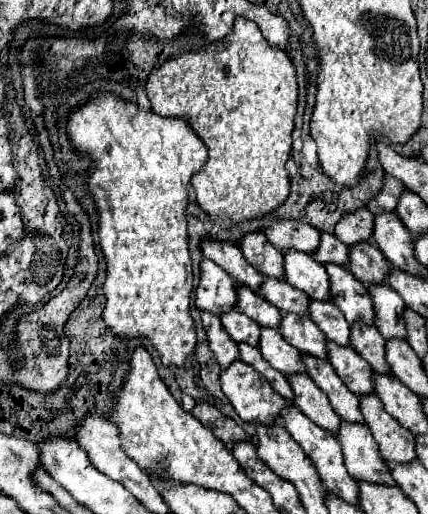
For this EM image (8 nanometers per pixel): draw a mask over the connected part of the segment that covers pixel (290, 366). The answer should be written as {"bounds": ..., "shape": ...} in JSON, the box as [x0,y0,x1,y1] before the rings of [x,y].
{"bounds":[258,327,306,375],"shape":[[[262,327],[258,349],[260,349],[262,357],[280,373],[284,373],[284,375],[306,373],[306,367],[300,359],[300,351],[296,351],[292,345],[288,345],[284,341],[284,337],[278,333],[278,329]]]}

